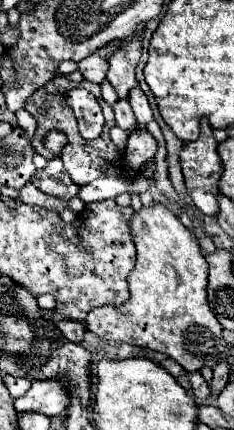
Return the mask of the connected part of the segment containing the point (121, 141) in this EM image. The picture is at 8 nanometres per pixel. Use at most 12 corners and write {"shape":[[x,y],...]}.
{"shape":[[119,126],[111,128],[111,140],[125,148],[133,130],[121,130]]}

